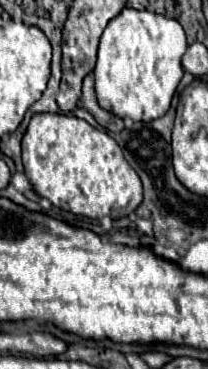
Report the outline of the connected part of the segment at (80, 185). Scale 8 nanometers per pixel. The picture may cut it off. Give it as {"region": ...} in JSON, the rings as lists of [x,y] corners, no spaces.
{"region":[[[35,114],[27,126],[21,144],[23,144],[25,174],[33,184],[33,190],[39,196],[51,200],[53,206],[97,220],[101,216],[111,218],[129,216],[141,204],[143,190],[137,172],[125,162],[119,144],[107,132],[93,128],[89,122],[69,114]]]}

